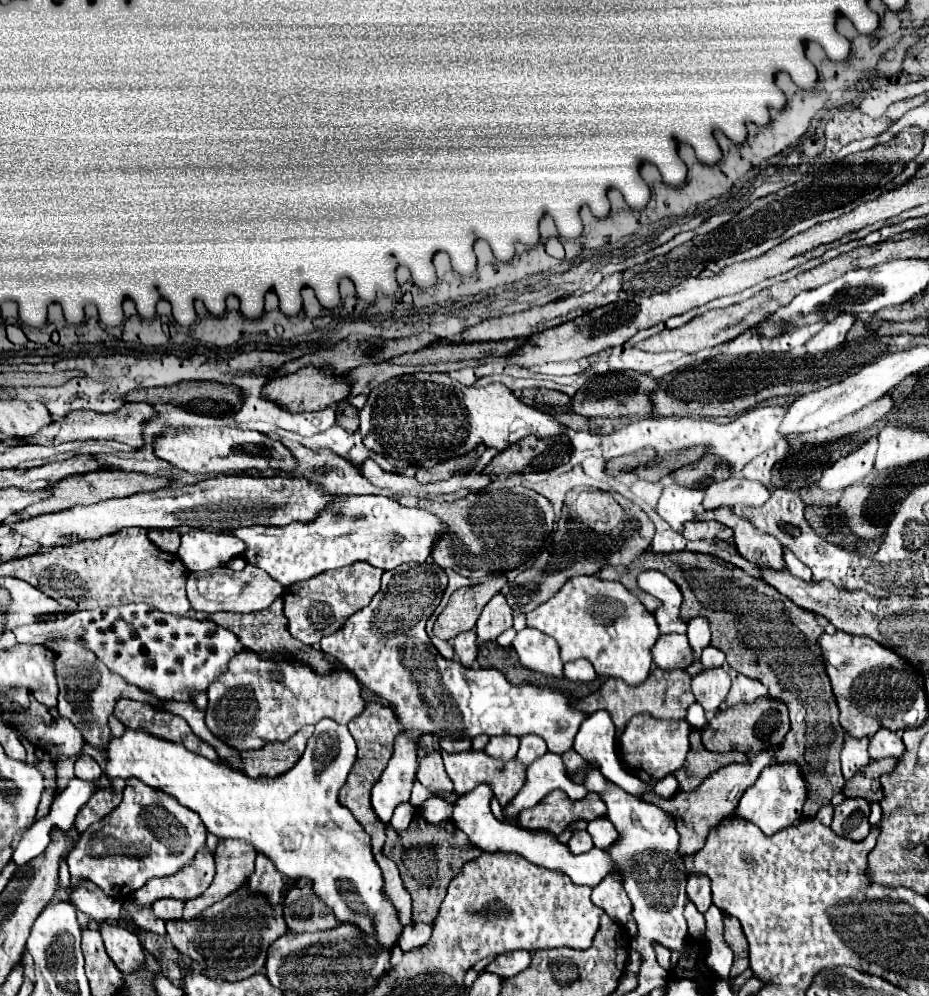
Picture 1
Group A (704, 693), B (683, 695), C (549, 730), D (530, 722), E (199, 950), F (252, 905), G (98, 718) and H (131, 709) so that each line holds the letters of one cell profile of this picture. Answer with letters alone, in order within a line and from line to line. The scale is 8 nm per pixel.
A
B
C D
E F
G
H

